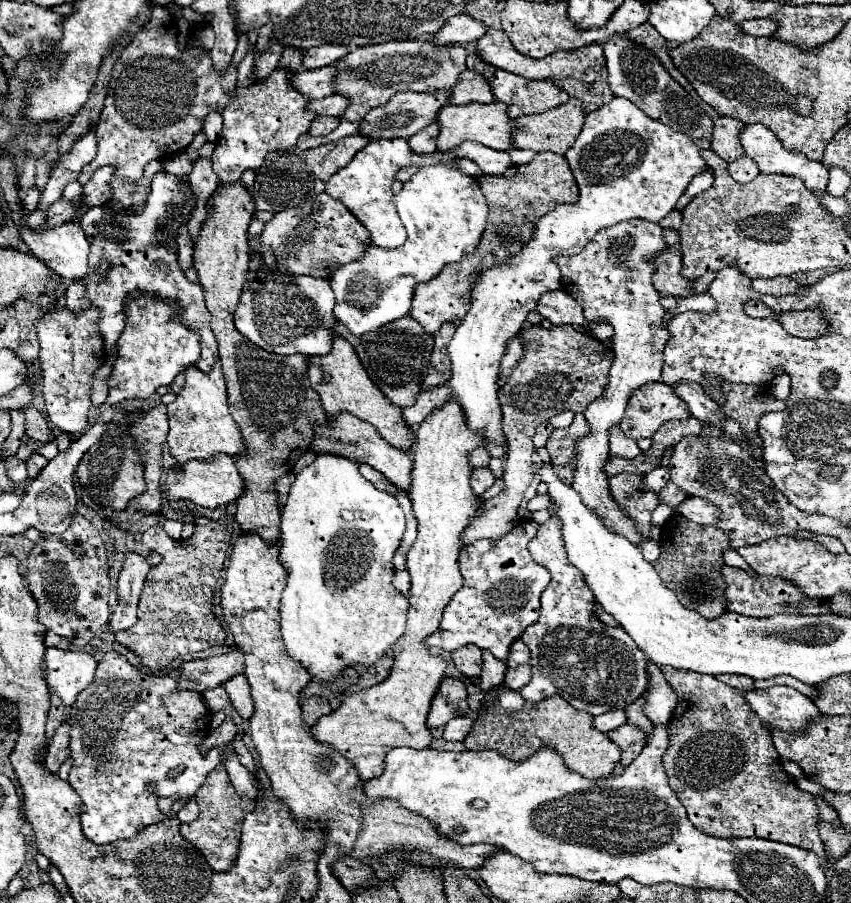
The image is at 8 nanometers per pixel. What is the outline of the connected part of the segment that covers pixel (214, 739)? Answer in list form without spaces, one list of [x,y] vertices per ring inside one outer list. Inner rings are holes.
[[[225,718],[225,722],[219,726],[219,728],[215,728],[205,740],[203,740],[203,744],[199,746],[199,752],[209,752],[211,748],[217,748],[219,744],[229,744],[233,738],[235,738],[235,734],[237,734],[237,726],[235,726],[235,722],[231,720],[231,718]]]

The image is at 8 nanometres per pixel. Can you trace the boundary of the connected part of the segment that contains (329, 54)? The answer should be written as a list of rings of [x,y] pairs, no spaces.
[[[323,44],[319,48],[311,48],[303,54],[303,66],[305,70],[315,70],[315,68],[323,68],[333,64],[335,60],[343,58],[349,50],[337,44]]]

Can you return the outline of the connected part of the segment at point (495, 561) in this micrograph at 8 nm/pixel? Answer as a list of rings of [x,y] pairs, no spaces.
[[[523,520],[495,544],[491,540],[479,540],[461,548],[459,570],[465,584],[445,606],[441,624],[425,638],[425,646],[455,652],[465,644],[475,644],[493,652],[499,660],[507,658],[511,642],[539,618],[539,596],[551,582],[547,568],[535,564],[527,550],[537,528],[533,520]]]

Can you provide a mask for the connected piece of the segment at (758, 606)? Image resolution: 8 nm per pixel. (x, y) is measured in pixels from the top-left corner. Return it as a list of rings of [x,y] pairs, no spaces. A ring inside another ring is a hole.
[[[723,566],[721,570],[725,582],[727,582],[727,610],[737,612],[737,614],[745,614],[745,616],[773,616],[773,614],[827,614],[829,606],[825,602],[819,604],[803,604],[801,610],[793,610],[787,608],[785,604],[793,604],[793,602],[801,602],[803,596],[799,596],[799,588],[795,588],[793,584],[787,584],[785,580],[775,580],[773,576],[749,576],[745,570],[739,568],[731,568],[731,566]]]

